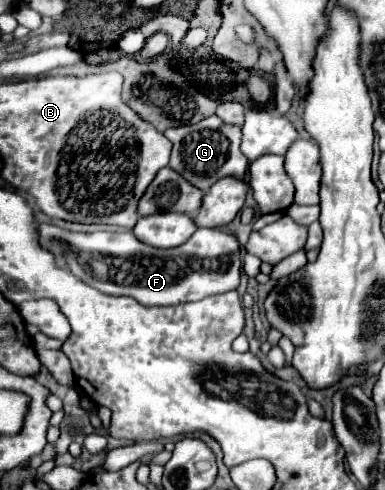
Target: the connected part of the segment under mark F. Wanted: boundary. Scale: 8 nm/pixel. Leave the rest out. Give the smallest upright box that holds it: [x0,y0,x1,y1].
[40,225,240,307]

